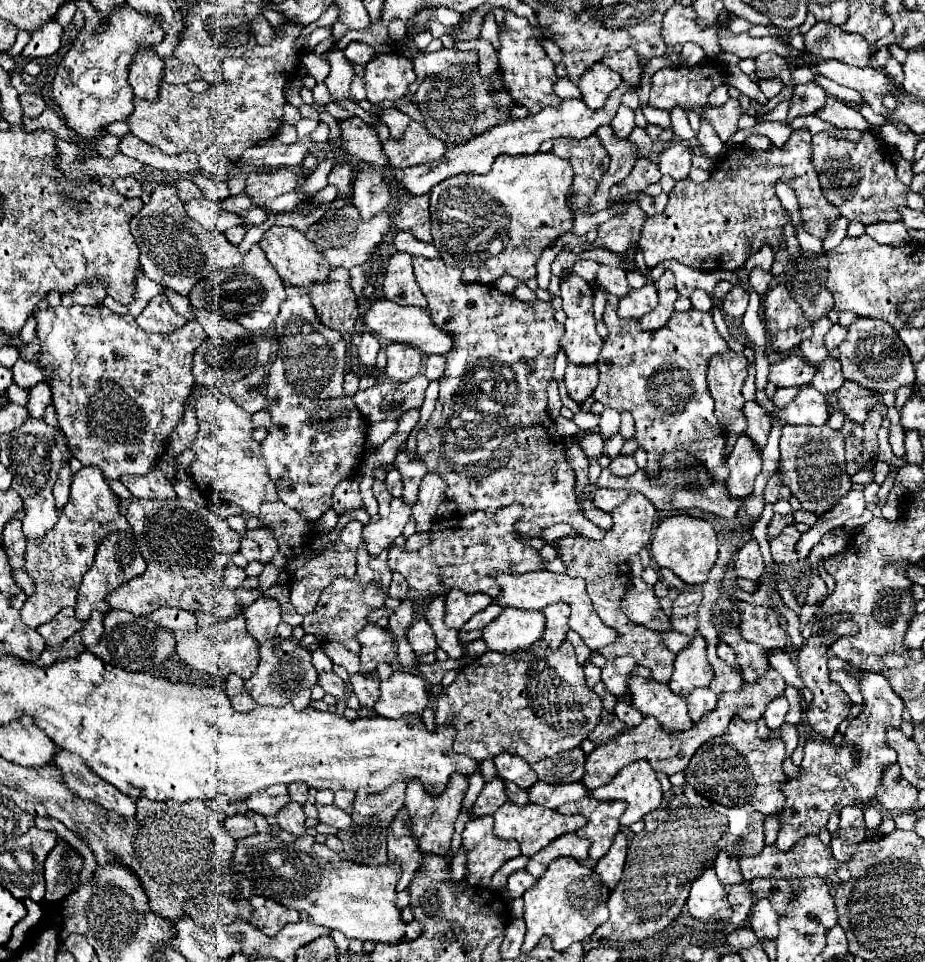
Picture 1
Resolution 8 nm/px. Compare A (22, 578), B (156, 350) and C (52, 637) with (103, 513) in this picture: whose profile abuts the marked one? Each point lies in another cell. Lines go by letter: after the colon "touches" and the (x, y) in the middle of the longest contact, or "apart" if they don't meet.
A: touches (33, 580)
B: touches (95, 466)
C: touches (55, 615)

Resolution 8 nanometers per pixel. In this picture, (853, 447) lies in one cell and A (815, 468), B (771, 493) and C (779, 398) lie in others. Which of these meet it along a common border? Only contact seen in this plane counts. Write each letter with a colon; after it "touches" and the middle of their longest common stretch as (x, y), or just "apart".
A: touches (844, 453)
B: apart
C: apart

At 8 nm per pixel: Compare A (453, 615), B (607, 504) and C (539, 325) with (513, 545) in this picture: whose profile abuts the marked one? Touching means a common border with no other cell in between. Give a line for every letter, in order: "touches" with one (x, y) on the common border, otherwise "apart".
A: touches (470, 593)
B: apart
C: touches (499, 509)

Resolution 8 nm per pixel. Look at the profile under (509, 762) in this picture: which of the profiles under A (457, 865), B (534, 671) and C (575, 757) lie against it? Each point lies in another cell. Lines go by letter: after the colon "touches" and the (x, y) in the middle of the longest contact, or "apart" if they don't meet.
A: apart
B: touches (514, 754)
C: touches (535, 772)

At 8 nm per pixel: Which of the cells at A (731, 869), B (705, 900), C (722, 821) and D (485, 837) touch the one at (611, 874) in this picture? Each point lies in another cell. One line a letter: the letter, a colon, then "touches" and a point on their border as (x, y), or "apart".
A: apart
B: apart
C: touches (623, 866)
D: apart

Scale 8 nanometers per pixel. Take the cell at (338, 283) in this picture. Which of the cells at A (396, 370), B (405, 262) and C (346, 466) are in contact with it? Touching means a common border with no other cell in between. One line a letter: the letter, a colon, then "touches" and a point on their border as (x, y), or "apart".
A: apart
B: apart
C: touches (319, 318)

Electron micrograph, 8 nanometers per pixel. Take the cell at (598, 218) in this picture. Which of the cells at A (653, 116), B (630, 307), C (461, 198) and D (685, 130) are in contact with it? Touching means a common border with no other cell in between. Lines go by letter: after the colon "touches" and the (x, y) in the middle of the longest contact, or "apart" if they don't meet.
A: apart
B: apart
C: touches (573, 221)
D: apart

